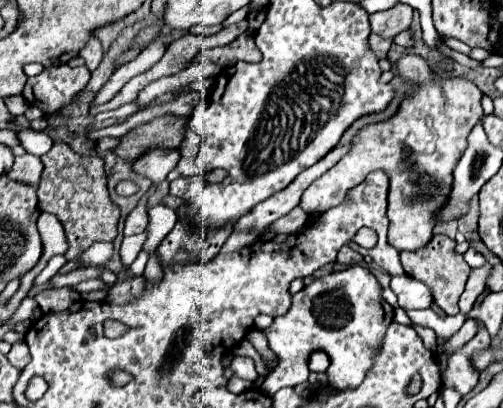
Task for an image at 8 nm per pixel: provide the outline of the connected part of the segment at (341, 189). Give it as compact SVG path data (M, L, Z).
M400 55L396 71L412 87L410 95L388 121L364 125L354 135L350 151L304 191L300 207L306 213L324 213L340 205L346 191L362 183L368 173L384 171L390 181L388 241L398 251L418 251L434 237L436 215L450 199L454 167L468 147L472 127L482 117L482 91L468 79L436 73L422 55Z

